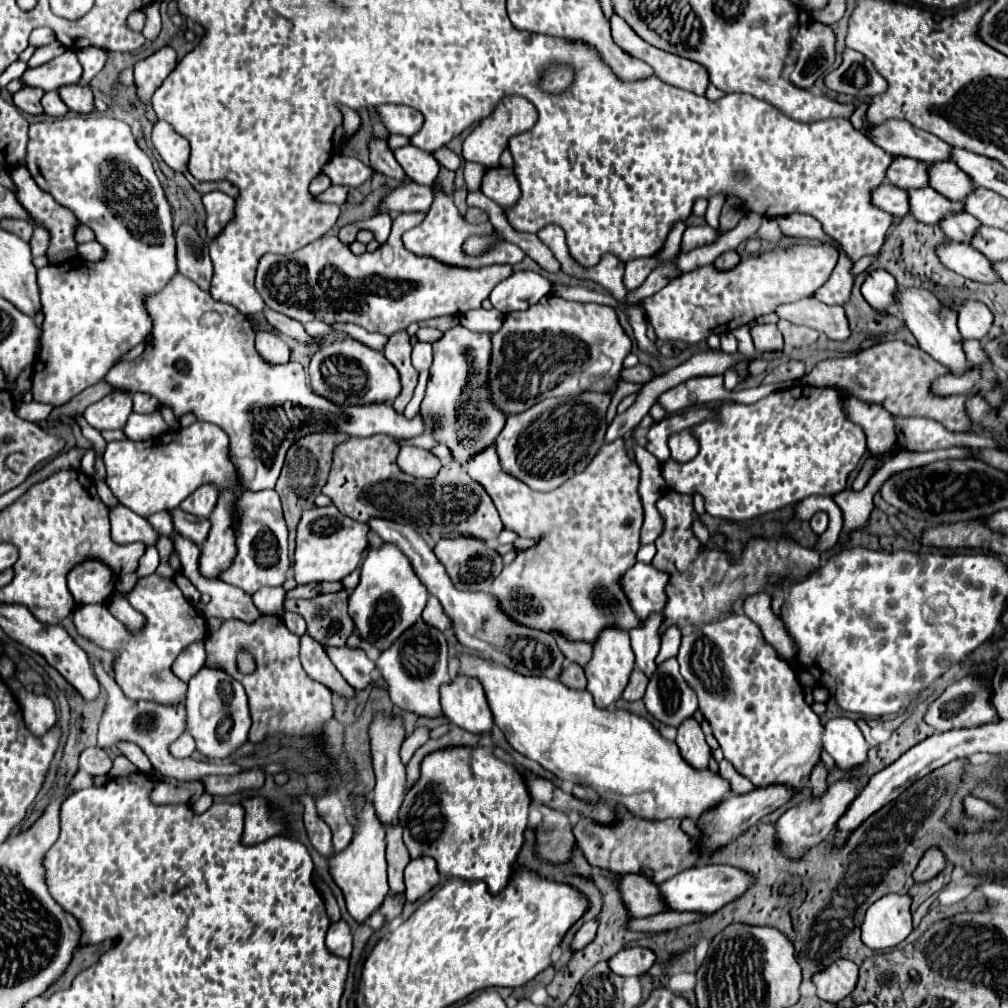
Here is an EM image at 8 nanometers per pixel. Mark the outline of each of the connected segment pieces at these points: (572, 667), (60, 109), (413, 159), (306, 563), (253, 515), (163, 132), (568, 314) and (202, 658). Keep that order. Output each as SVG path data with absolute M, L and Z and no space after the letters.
M568 662L564 668L562 668L562 676L558 676L558 680L562 684L566 684L568 688L574 688L574 690L584 690L586 688L586 676L584 676L584 670L580 664L574 664L574 662Z
M56 90L44 94L42 108L44 108L44 112L48 116L54 116L54 118L60 118L60 116L66 116L68 114L68 106L62 102L62 98L60 98L60 94Z
M408 144L404 148L398 148L394 156L400 162L400 166L406 170L408 178L412 178L418 184L426 184L426 186L434 184L440 164L430 152L422 152L420 148L414 148L412 144Z
M334 504L306 510L298 524L296 536L296 582L310 584L322 580L342 580L344 576L354 572L360 566L364 552L368 550L368 532L368 524L342 516L342 512L334 508Z
M244 490L234 502L234 510L238 514L238 526L236 526L238 556L234 564L222 574L220 580L242 588L246 594L254 594L262 586L282 586L286 580L284 574L290 566L290 558L288 558L288 532L276 490L260 490L260 492Z
M156 122L152 128L152 146L160 158L174 170L184 172L190 158L190 144L184 136L178 136L174 128L166 122Z
M548 294L524 312L510 312L498 332L492 334L492 358L488 372L490 402L506 416L526 412L548 396L568 396L586 390L612 392L620 380L623 361L631 352L632 340L622 330L614 308L594 302L570 302Z
M202 640L198 644L190 644L190 648L184 648L180 656L176 658L172 670L180 680L188 682L204 666L204 662L206 662L206 650L204 650L204 640Z

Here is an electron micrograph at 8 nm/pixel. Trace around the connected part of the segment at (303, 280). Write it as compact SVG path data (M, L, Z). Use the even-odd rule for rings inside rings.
M400 214L392 222L390 238L376 250L360 256L352 254L338 236L324 236L300 248L294 254L266 254L258 262L256 290L264 304L302 324L310 320L352 322L368 332L394 334L406 330L412 322L436 316L456 316L472 308L480 308L492 288L512 274L508 264L492 264L490 268L450 268L438 264L430 256L414 256L406 252L402 234L418 225L424 214Z

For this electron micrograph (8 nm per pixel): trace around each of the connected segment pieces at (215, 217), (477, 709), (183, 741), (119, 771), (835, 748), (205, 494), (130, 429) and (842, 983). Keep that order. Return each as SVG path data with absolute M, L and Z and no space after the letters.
M214 190L214 192L206 192L202 196L202 202L206 208L208 236L212 238L222 230L222 226L226 226L226 220L234 216L234 200L228 194Z
M456 674L450 684L442 684L440 704L444 716L452 724L476 734L490 732L492 712L484 688L478 684L478 680Z
M182 734L178 740L174 740L172 744L170 744L170 754L172 756L190 756L192 752L194 752L194 740L192 740L192 736L190 734Z
M119 755L114 759L113 766L108 775L110 779L114 779L128 776L137 771L137 768L124 755Z
M838 716L824 724L822 734L824 750L836 760L836 764L844 770L854 768L856 764L866 760L868 744L856 726L854 720Z
M206 484L206 486L200 486L192 496L188 496L180 504L180 508L184 512L190 512L190 514L198 516L198 518L208 518L214 512L216 504L218 504L218 492L216 492L214 486Z
M132 414L124 426L124 434L134 442L144 442L154 436L160 436L168 430L164 418L150 418L148 414Z
M846 958L832 962L828 968L812 976L812 982L818 990L818 998L826 1002L840 1002L842 998L846 998L854 990L856 980L858 966Z

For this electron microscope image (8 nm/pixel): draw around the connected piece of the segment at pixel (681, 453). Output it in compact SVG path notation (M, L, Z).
M682 430L682 432L678 432L678 434L672 434L668 444L670 444L672 458L674 458L678 464L690 462L690 460L698 454L698 442L696 442L696 438L692 436L690 430Z

